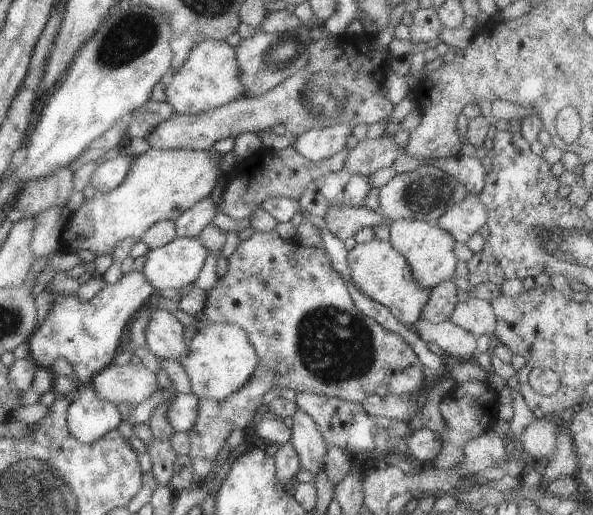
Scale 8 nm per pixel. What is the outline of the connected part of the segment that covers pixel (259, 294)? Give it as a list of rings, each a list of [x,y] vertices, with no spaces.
[[[249,231],[241,237],[241,241],[236,246],[233,254],[228,257],[227,260],[227,272],[223,276],[219,276],[217,278],[213,288],[206,291],[206,302],[200,318],[203,322],[224,323],[242,327],[248,333],[250,344],[254,346],[259,359],[253,375],[250,376],[247,384],[242,386],[241,389],[238,389],[234,394],[231,394],[229,397],[223,398],[222,400],[214,400],[210,397],[198,398],[197,417],[192,425],[192,428],[188,432],[191,442],[191,449],[188,456],[192,461],[193,480],[196,484],[203,484],[206,482],[205,479],[212,468],[212,463],[216,460],[218,452],[220,452],[225,440],[228,436],[230,436],[230,434],[232,434],[232,431],[234,429],[245,430],[248,426],[250,426],[250,422],[260,409],[260,403],[282,388],[295,390],[297,393],[312,393],[317,395],[323,394],[324,396],[338,397],[355,403],[361,403],[368,395],[380,395],[381,397],[394,395],[404,397],[411,396],[412,394],[422,394],[425,388],[424,369],[422,363],[418,360],[418,357],[414,354],[414,351],[410,348],[410,346],[408,346],[408,343],[401,336],[382,328],[382,326],[380,326],[380,324],[378,324],[373,318],[367,317],[365,314],[362,314],[358,308],[356,308],[354,301],[348,293],[348,288],[344,283],[343,276],[332,266],[332,261],[330,260],[330,257],[324,247],[312,248],[304,243],[300,243],[299,238],[294,238],[294,240],[287,241],[278,235],[276,231]]]

